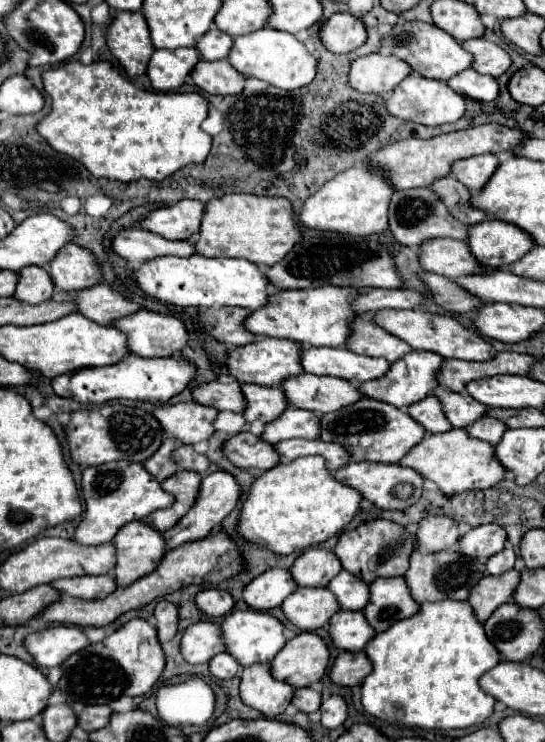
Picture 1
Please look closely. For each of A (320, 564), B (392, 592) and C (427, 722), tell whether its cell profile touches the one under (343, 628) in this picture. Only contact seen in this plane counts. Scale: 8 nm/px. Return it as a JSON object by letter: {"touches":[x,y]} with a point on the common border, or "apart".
{"A":"apart","B":{"touches":[368,621]},"C":{"touches":[369,641]}}

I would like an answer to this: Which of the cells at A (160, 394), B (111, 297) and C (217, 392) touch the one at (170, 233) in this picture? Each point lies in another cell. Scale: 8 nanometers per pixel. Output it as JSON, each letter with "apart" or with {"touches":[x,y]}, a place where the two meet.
{"A":"apart","B":"apart","C":"apart"}

